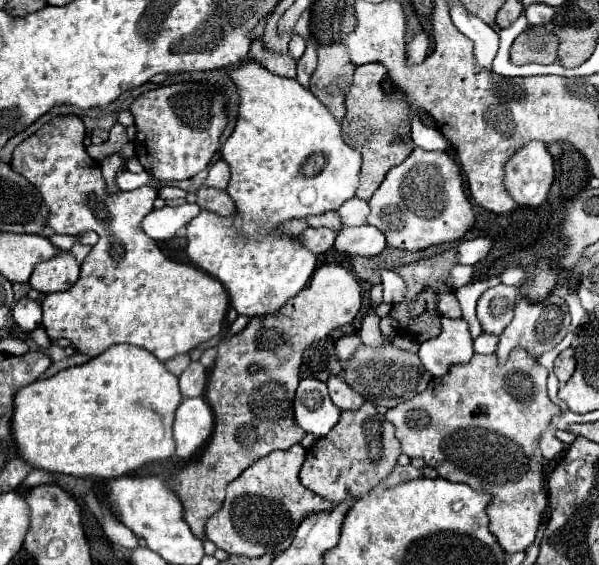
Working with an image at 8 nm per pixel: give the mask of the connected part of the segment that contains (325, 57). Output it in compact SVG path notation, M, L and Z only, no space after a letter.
M343 43L319 45L319 63L311 75L311 93L333 113L337 121L345 115L345 95L353 79L353 63L349 63L349 53Z

